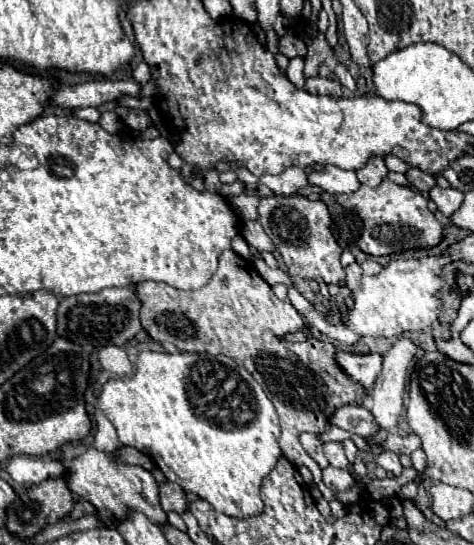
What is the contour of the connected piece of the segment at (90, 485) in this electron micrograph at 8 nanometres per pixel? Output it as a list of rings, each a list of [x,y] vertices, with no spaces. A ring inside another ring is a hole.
[[[94,447],[86,449],[82,455],[74,459],[62,459],[62,465],[64,465],[62,475],[68,481],[68,489],[76,497],[90,501],[96,509],[108,509],[118,519],[124,519],[128,509],[136,509],[136,511],[142,511],[148,519],[152,519],[156,525],[166,523],[166,513],[162,511],[158,501],[158,483],[146,469],[118,463],[116,459],[112,459],[110,455]]]

